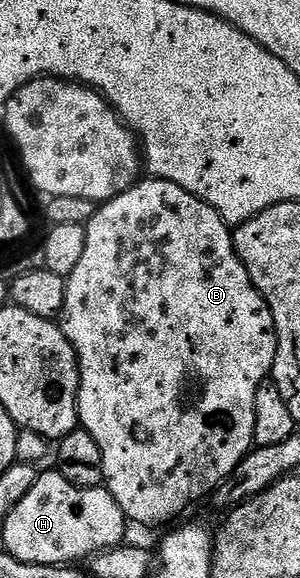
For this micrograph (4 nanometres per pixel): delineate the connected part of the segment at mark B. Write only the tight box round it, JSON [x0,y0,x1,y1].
[58,178,276,525]

